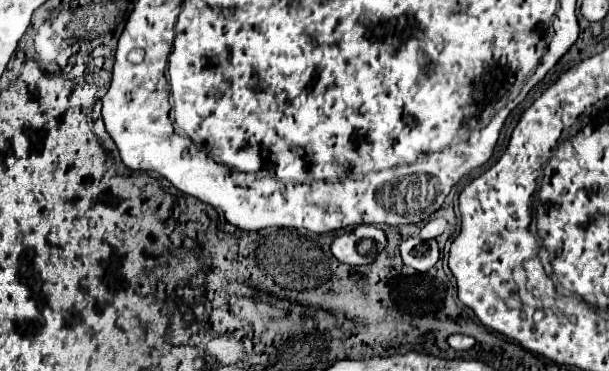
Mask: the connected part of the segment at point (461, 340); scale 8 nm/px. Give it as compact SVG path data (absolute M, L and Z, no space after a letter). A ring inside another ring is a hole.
M450 335L448 345L456 351L468 351L474 347L474 339L470 335Z

